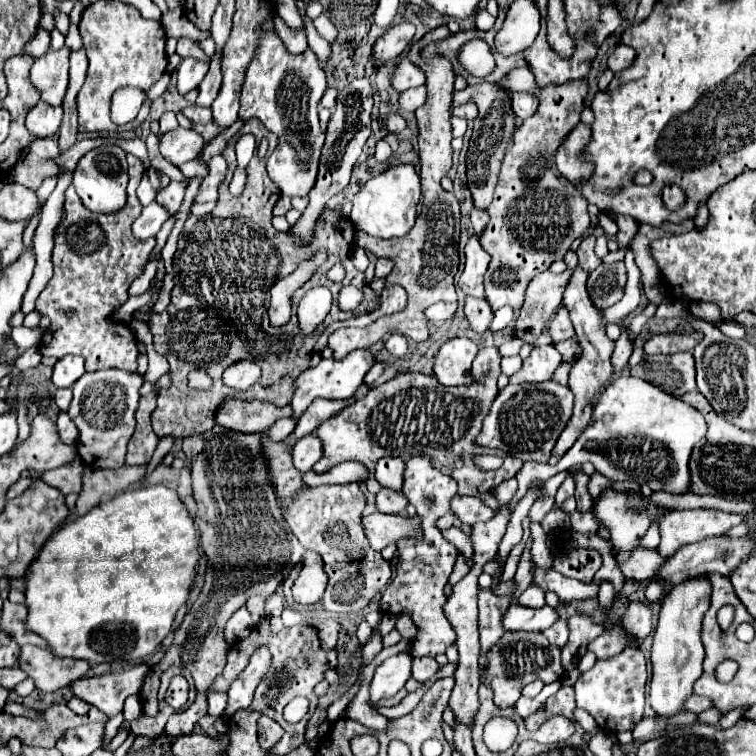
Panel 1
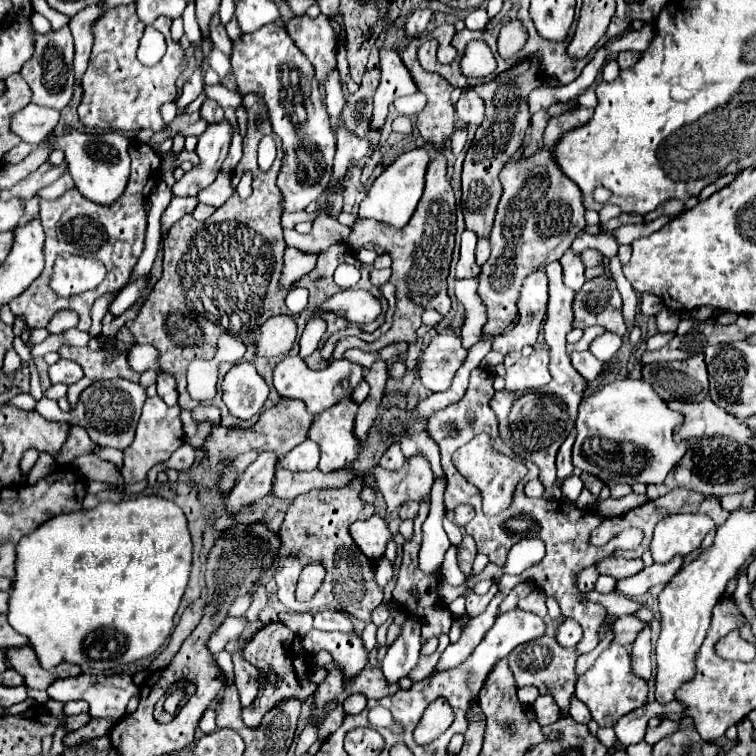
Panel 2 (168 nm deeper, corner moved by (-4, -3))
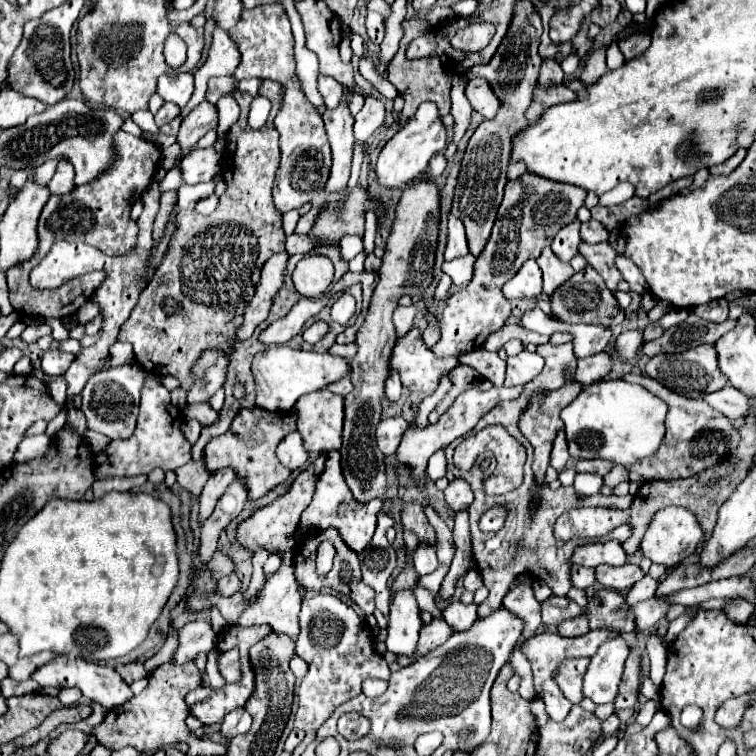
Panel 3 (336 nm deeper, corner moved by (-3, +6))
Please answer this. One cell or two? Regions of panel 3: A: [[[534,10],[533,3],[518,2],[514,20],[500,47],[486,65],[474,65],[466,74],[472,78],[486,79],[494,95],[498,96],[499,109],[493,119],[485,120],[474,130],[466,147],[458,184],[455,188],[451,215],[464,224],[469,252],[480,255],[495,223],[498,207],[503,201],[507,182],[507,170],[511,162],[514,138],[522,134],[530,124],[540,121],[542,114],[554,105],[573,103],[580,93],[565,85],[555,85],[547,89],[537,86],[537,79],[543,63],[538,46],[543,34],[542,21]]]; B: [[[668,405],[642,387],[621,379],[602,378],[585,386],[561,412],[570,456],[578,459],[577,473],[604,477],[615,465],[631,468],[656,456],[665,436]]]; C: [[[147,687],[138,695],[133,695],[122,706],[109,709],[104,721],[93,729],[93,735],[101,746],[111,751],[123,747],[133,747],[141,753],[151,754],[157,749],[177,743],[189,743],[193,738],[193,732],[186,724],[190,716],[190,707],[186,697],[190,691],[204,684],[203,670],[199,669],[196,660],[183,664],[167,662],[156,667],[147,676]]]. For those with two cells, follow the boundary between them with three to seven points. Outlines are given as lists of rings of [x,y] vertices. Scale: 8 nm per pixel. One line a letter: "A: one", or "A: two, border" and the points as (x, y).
A: two, border (538, 87), (533, 92), (531, 103), (526, 110), (526, 117), (530, 123)
B: two, border (578, 460), (582, 458), (601, 458), (609, 461), (612, 466)
C: one

